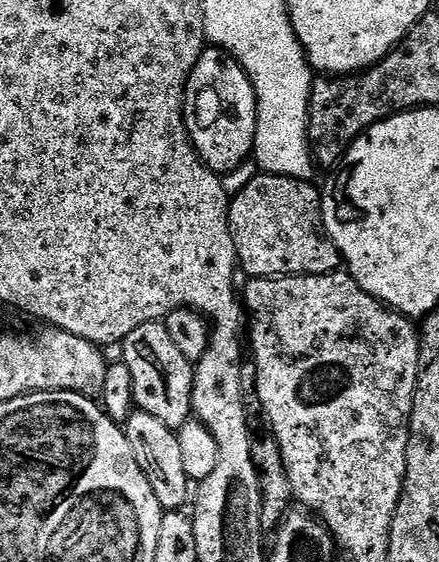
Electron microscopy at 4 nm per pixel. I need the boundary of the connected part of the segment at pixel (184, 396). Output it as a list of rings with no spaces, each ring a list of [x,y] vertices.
[[[162,321],[141,322],[130,327],[127,339],[123,342],[121,361],[126,364],[131,377],[131,396],[138,409],[149,412],[149,416],[157,416],[167,426],[178,428],[184,426],[192,417],[191,380],[193,377],[192,363],[187,361],[177,346],[173,344],[173,336],[169,336],[166,325]]]

